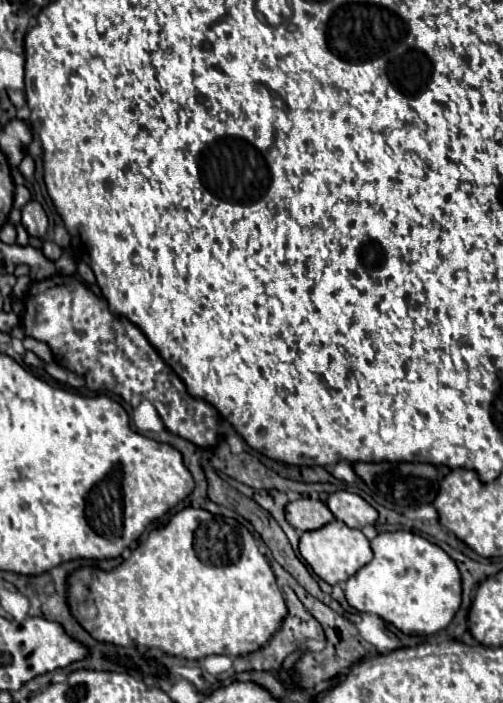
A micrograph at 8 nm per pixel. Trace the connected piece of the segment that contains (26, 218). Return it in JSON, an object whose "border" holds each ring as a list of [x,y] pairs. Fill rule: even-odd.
{"border":[[[31,200],[31,202],[25,204],[21,224],[25,226],[25,230],[29,232],[31,238],[39,238],[39,240],[45,238],[45,232],[47,232],[47,214],[41,208],[39,202]]]}

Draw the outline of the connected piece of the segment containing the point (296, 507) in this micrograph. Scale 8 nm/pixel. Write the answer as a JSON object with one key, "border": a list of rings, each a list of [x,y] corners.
{"border":[[[301,498],[301,500],[289,502],[285,512],[287,512],[287,522],[301,532],[319,530],[333,520],[331,510],[323,502],[311,500],[311,498]]]}

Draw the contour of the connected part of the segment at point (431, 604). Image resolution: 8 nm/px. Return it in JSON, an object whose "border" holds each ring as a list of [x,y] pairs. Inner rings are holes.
{"border":[[[381,532],[371,540],[373,560],[345,582],[345,598],[359,612],[373,612],[403,634],[443,630],[461,606],[457,564],[435,544],[415,532]]]}

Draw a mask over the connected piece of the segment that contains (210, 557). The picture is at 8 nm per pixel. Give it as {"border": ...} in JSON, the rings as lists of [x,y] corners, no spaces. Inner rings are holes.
{"border":[[[183,508],[177,514],[173,514],[163,526],[153,528],[149,532],[147,540],[133,550],[131,558],[125,560],[121,566],[117,566],[111,572],[103,572],[103,570],[97,570],[97,568],[79,568],[79,570],[75,570],[69,576],[69,606],[71,606],[73,616],[79,620],[79,624],[95,640],[99,640],[99,642],[109,642],[109,644],[123,647],[141,646],[145,648],[159,648],[165,654],[179,656],[179,658],[185,658],[189,662],[203,660],[205,656],[211,656],[211,654],[241,656],[241,654],[255,652],[257,648],[261,648],[261,646],[265,646],[269,642],[269,636],[273,636],[273,632],[277,632],[277,628],[281,628],[281,620],[285,620],[285,598],[283,598],[283,592],[279,590],[279,586],[275,582],[275,576],[273,576],[273,570],[271,570],[269,562],[265,560],[265,556],[259,552],[259,548],[255,544],[255,538],[251,536],[251,532],[243,524],[239,524],[237,520],[233,520],[233,518],[213,516],[211,512],[201,510],[201,508]],[[85,600],[93,600],[95,602],[95,606],[97,606],[97,618],[85,618],[79,612],[79,606]]]}

